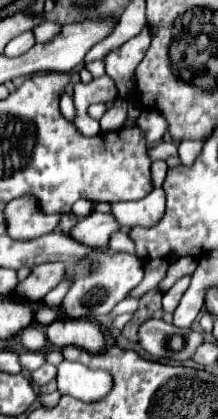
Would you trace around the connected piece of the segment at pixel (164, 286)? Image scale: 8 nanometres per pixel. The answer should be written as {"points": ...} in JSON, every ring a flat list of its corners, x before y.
{"points":[[181,258,181,260,169,264,169,270,167,270,165,278,159,282,157,290,167,292,167,290,169,290,181,276,185,276,185,274,193,274,195,268,197,268,197,260,189,260,189,258]]}

